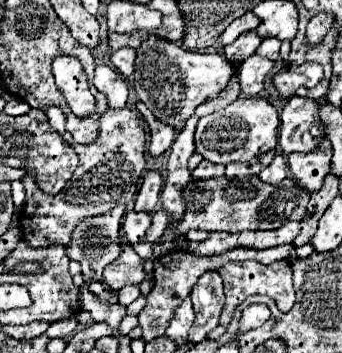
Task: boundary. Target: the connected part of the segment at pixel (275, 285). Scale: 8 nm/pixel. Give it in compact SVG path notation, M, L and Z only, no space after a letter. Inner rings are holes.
M287 259L275 261L271 265L261 265L257 261L243 261L243 263L227 263L219 269L225 285L225 307L221 311L221 325L229 325L233 319L235 309L251 297L251 293L261 293L271 297L275 303L279 303L281 311L289 311L295 305L295 291L293 291L293 279L291 279L291 263Z

